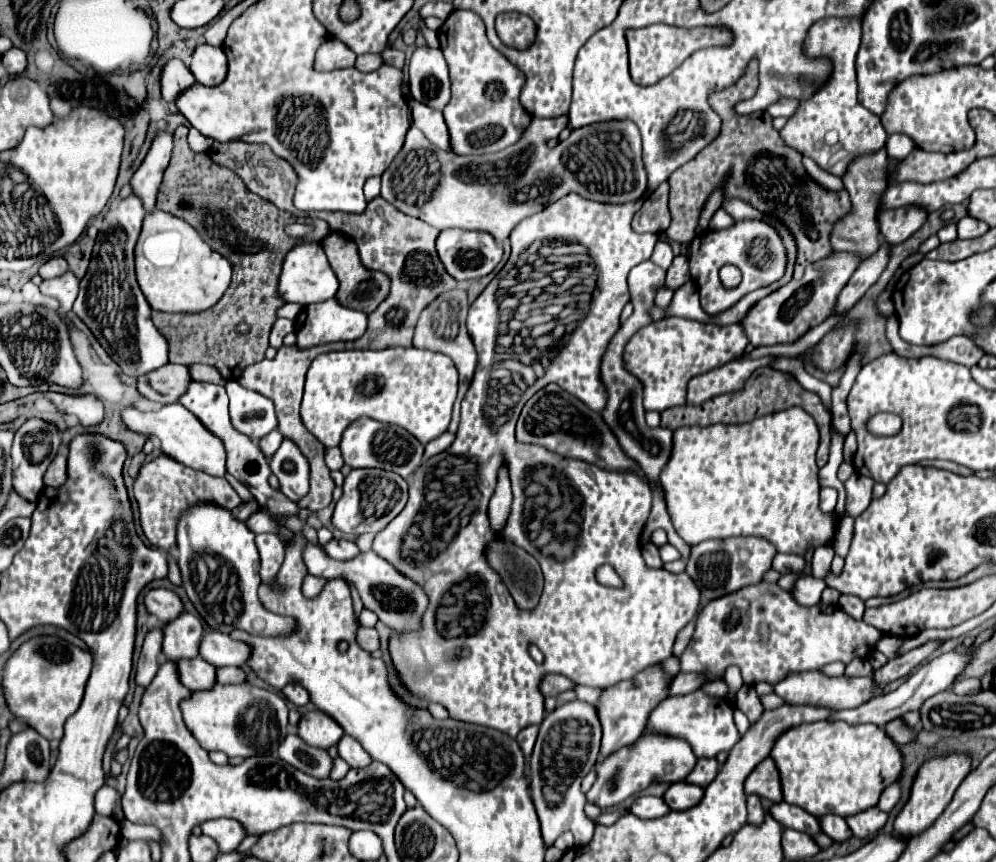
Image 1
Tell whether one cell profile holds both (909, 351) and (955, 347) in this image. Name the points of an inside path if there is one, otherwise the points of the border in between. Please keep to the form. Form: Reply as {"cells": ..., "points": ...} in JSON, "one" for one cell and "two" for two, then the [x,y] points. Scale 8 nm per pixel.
{"cells":"one","points":[[933,351]]}

